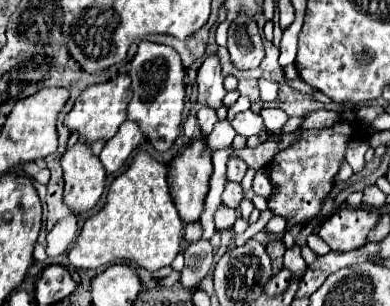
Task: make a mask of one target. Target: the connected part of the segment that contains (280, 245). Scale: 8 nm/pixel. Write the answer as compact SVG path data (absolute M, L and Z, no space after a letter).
M275 239L267 245L267 253L271 255L271 261L273 261L273 275L283 267L283 253L285 253L285 243L281 239Z

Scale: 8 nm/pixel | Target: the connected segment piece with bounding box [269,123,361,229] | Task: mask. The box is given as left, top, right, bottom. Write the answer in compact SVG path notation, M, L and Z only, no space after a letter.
M337 123L337 125L329 127L329 129L319 129L319 131L309 129L309 131L305 131L301 135L301 139L295 145L287 147L285 151L281 151L281 153L277 153L273 157L273 161L269 163L269 177L271 177L271 183L277 185L279 193L277 193L277 197L269 197L269 209L273 209L275 215L283 215L289 221L289 229L293 225L297 225L297 223L303 225L303 223L311 221L319 213L325 195L333 187L333 177L339 171L339 163L343 161L345 145L347 145L347 141L351 141L357 135L361 135L361 127L357 123Z

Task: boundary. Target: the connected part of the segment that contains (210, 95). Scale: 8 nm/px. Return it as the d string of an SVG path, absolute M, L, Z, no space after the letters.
M217 53L209 55L201 69L197 71L197 87L199 87L199 97L197 101L201 105L209 105L213 109L221 107L221 101L225 97L225 87L223 87L223 75L221 75L221 63Z

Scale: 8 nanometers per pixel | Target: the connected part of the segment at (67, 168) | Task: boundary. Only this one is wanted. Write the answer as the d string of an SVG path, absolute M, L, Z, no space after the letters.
M77 141L63 153L61 167L65 179L65 203L73 213L93 209L105 189L105 169L97 155L93 155L91 147Z

